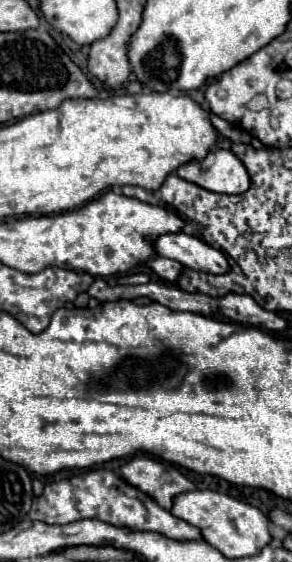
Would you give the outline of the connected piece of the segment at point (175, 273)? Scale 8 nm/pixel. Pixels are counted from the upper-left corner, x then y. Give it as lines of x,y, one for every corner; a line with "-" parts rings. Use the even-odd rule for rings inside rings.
164,256
150,258
148,260
148,268
152,268
166,282
174,282
180,276
180,272
182,272
182,264
178,264
176,260
164,258

